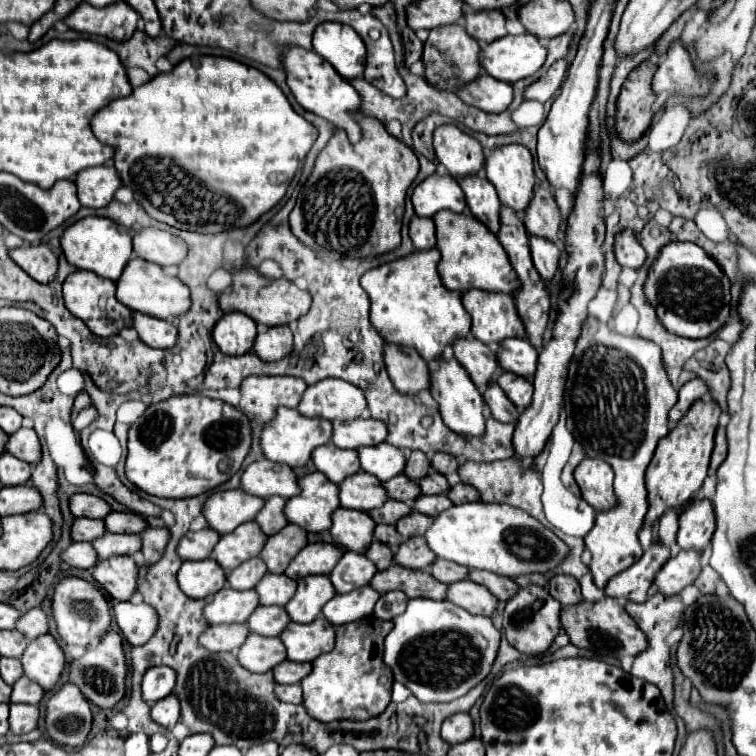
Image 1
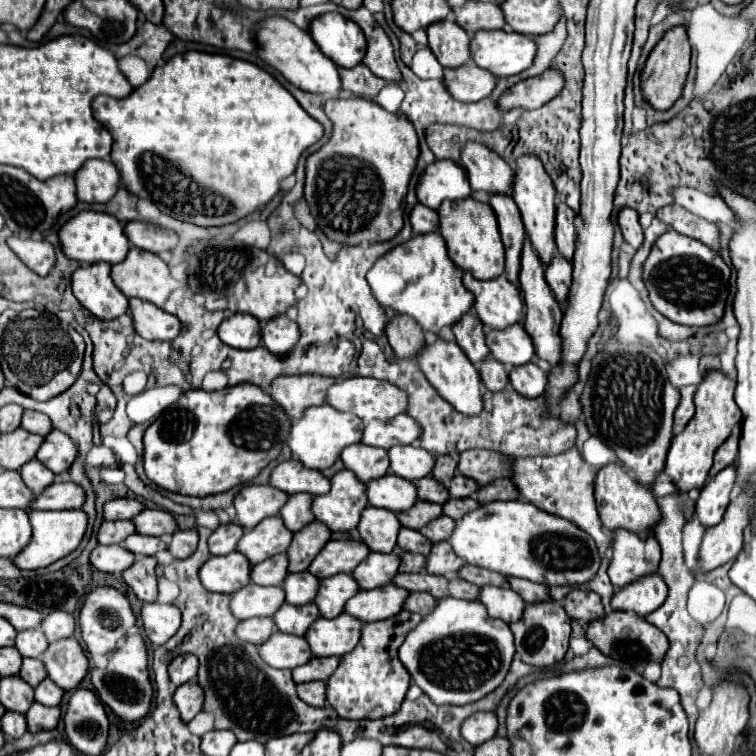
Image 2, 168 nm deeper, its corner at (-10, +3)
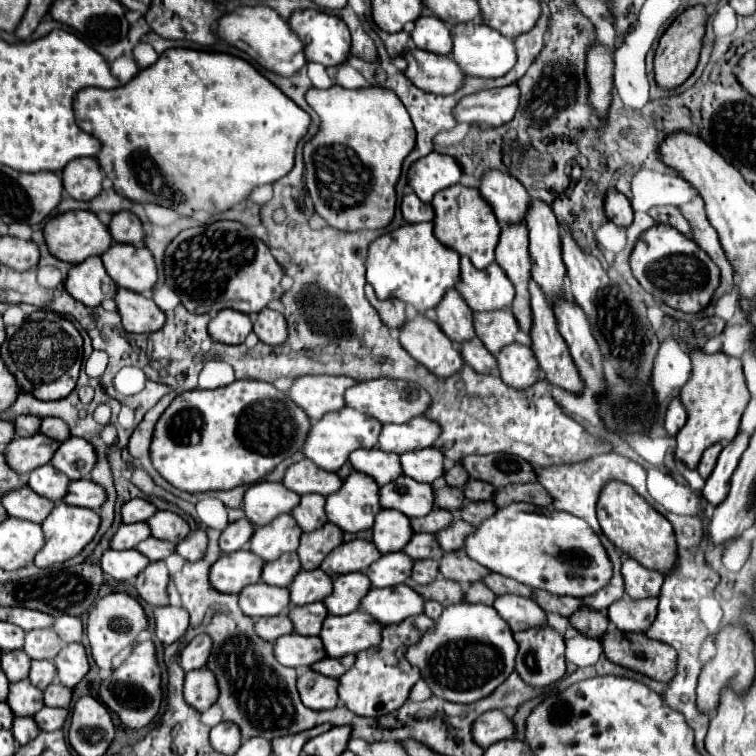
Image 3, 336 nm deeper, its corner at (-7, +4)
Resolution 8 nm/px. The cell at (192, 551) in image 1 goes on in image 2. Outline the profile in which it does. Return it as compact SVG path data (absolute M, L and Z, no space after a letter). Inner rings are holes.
M234 521L226 523L226 525L220 525L208 537L210 553L212 555L228 555L228 553L232 553L236 549L242 533L244 533L244 529L240 525L236 525Z

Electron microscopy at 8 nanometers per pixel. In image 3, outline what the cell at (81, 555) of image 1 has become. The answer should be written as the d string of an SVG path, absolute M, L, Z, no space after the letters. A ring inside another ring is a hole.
M107 550L101 558L101 568L117 582L131 582L147 568L149 560L137 550Z

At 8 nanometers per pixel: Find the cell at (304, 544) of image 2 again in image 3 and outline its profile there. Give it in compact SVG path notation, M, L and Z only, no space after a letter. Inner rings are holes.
M325 524L319 530L305 532L301 536L301 544L297 550L303 570L319 568L321 560L325 560L325 556L341 544L343 544L343 530L333 524Z

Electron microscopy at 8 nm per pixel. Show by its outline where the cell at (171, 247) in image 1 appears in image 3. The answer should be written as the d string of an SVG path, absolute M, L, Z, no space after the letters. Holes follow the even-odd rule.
M133 212L113 214L109 222L109 234L113 236L113 242L125 242L125 244L143 244L145 238L143 224Z

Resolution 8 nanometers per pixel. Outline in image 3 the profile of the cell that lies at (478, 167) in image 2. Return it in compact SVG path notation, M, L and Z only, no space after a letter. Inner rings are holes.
M491 170L483 176L479 190L483 198L493 206L493 212L501 224L525 222L531 196L513 176Z

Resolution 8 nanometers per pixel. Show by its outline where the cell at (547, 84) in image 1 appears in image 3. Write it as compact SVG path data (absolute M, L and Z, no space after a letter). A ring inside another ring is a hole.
M515 84L505 88L481 90L473 96L465 96L465 100L457 102L453 116L457 122L467 124L487 124L491 128L509 122L519 106L519 88Z

